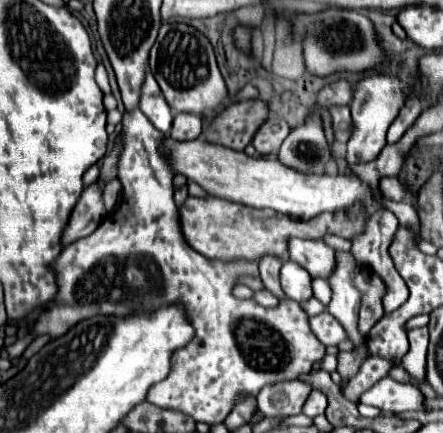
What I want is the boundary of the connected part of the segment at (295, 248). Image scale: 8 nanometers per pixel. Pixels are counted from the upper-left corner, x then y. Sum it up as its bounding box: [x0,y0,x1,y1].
[289,239,335,277]

